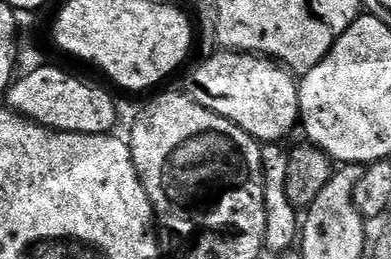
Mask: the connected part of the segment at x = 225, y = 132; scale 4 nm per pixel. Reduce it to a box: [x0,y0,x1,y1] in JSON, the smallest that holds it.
[127,91,265,232]

